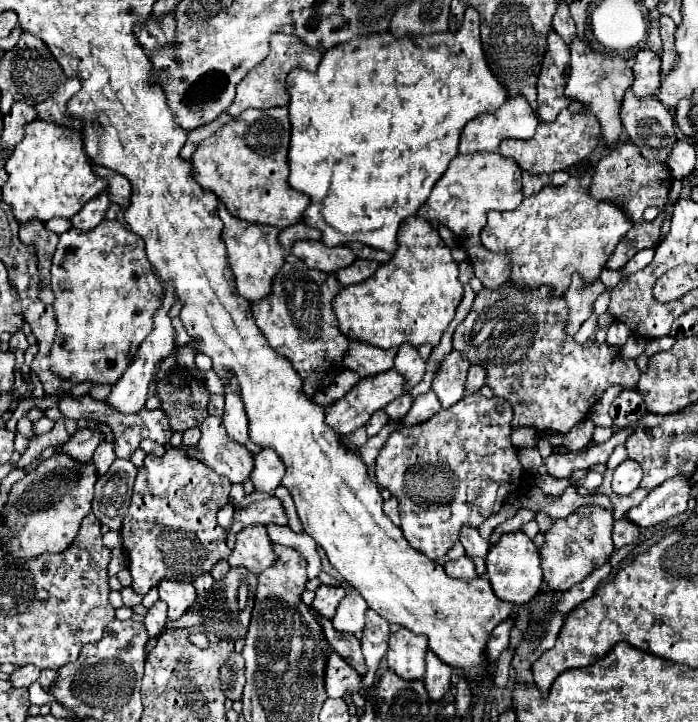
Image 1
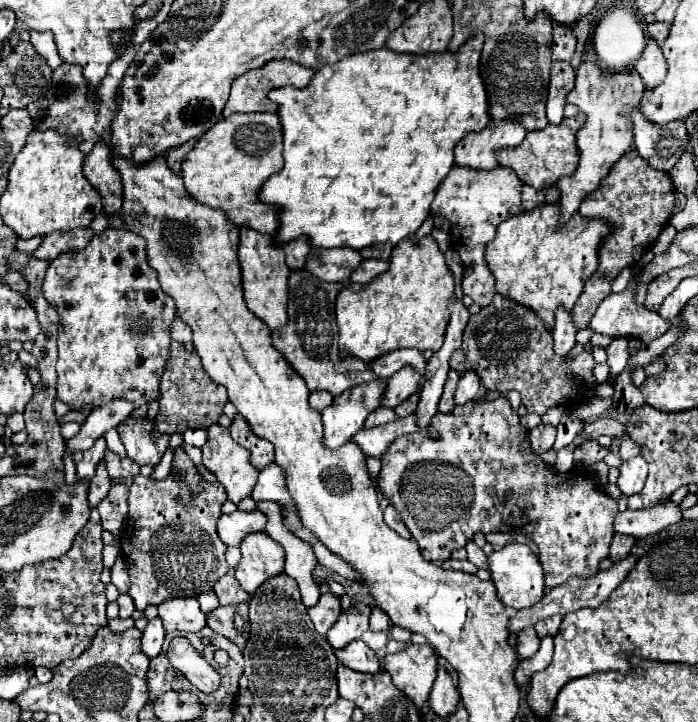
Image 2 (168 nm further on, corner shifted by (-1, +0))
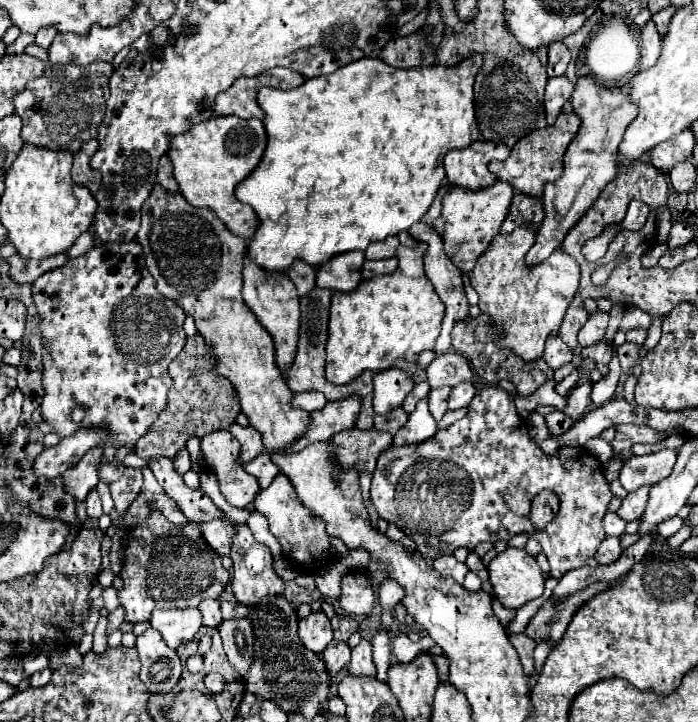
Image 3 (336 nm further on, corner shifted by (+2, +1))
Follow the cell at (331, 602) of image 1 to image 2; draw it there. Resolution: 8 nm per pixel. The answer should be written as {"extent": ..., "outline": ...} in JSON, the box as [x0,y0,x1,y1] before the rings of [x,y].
{"extent":[308,594,340,636],"outline":[[[322,594],[318,604],[312,606],[308,610],[308,614],[312,618],[312,624],[314,624],[316,632],[320,636],[326,636],[326,632],[334,626],[334,622],[340,616],[340,600],[334,594]]]}

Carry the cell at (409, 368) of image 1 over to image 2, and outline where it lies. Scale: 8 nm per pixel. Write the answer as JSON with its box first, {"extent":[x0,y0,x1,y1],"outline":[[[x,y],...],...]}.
{"extent":[380,366,422,408],"outline":[[[410,366],[398,370],[394,376],[390,376],[386,380],[386,390],[380,398],[380,406],[384,408],[394,408],[400,402],[404,402],[408,396],[412,396],[414,392],[418,392],[422,376],[414,370],[410,370]]]}

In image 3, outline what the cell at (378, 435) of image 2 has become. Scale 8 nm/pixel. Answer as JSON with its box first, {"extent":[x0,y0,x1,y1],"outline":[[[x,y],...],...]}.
{"extent":[331,429,393,473],"outline":[[[347,429],[335,433],[331,443],[337,447],[335,457],[343,467],[353,467],[359,473],[373,473],[379,453],[393,443],[393,435],[379,433],[377,429]]]}

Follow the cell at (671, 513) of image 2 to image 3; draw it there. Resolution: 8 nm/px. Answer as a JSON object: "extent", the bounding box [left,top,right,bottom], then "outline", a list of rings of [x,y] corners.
{"extent":[603,513,627,537],"outline":[[[607,513],[605,517],[603,517],[603,529],[605,529],[605,533],[607,535],[617,535],[617,537],[621,537],[623,533],[625,533],[625,525],[627,525],[627,521],[623,521],[617,513]]]}

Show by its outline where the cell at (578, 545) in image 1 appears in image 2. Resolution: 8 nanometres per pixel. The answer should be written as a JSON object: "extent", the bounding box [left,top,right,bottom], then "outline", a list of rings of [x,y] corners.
{"extent":[378,396,618,588],"outline":[[[500,396],[496,400],[490,400],[490,402],[482,402],[482,404],[474,404],[474,402],[466,402],[466,406],[456,406],[450,414],[436,414],[430,422],[430,430],[418,430],[414,434],[406,434],[402,438],[396,438],[388,450],[382,454],[382,470],[378,474],[378,490],[390,500],[390,504],[398,510],[400,518],[404,520],[406,528],[410,530],[412,538],[418,542],[420,546],[420,552],[426,560],[430,562],[438,562],[438,560],[448,560],[452,550],[458,550],[458,548],[464,548],[468,540],[474,538],[474,534],[482,532],[482,534],[488,534],[488,532],[500,532],[502,526],[510,526],[510,528],[518,528],[518,526],[526,526],[526,524],[536,524],[536,532],[532,534],[532,540],[534,544],[538,546],[540,550],[540,564],[544,568],[544,574],[546,574],[546,586],[548,588],[556,588],[560,586],[562,582],[566,582],[570,576],[580,576],[580,578],[588,578],[588,576],[594,576],[598,574],[598,564],[600,560],[608,558],[608,546],[610,546],[610,538],[614,536],[614,518],[618,514],[618,504],[614,498],[610,498],[606,492],[598,490],[596,482],[588,476],[586,468],[582,466],[576,466],[570,468],[568,472],[558,472],[554,466],[546,464],[538,456],[534,454],[534,450],[530,450],[530,440],[528,440],[528,428],[524,428],[520,424],[520,416],[516,414],[516,410],[512,410],[508,398]]]}

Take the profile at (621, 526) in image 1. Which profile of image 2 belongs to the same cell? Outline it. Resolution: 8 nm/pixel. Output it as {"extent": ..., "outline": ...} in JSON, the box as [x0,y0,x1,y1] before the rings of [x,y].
{"extent":[608,534,634,562],"outline":[[[614,534],[612,542],[610,542],[610,552],[608,552],[610,560],[612,562],[620,562],[622,558],[626,558],[630,554],[630,550],[632,550],[632,544],[634,544],[634,538],[622,536],[622,534]]]}

